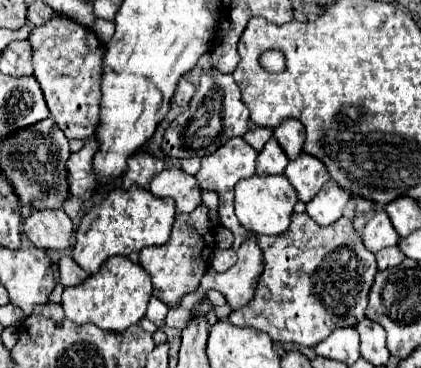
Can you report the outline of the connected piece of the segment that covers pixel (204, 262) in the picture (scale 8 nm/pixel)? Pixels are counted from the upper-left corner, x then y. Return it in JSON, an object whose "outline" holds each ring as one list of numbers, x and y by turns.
{"outline":[[199,206,193,214,177,214,167,244,145,248,139,252,139,264,153,280,153,296,169,308,177,308,181,298,199,288,199,282,209,268,209,256,215,250,215,228,207,218,207,208]]}

